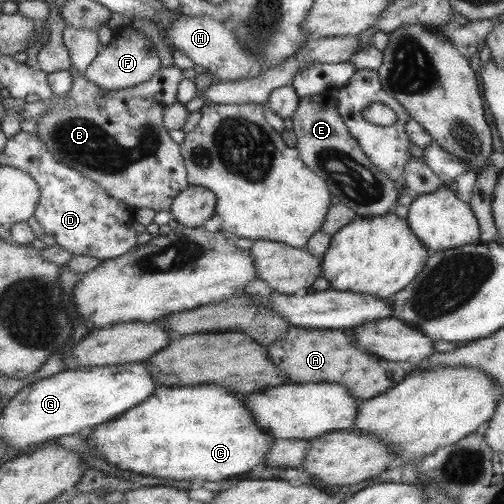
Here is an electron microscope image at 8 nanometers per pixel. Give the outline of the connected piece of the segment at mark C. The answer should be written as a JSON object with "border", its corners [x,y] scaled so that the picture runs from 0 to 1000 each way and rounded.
{"border":[[[427,760],[363,770],[313,764],[268,813],[179,857],[169,877],[181,881],[196,911],[208,905],[206,913],[244,933],[272,933],[272,940],[331,952],[403,948],[415,956],[446,952],[524,921],[542,873],[498,833],[478,786],[456,782]]]}

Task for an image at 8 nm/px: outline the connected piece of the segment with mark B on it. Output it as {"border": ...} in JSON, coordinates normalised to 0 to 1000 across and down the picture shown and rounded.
{"border":[[[347,131],[315,135],[300,159],[276,165],[254,177],[212,179],[212,188],[200,192],[200,200],[181,204],[181,208],[169,208],[169,212],[165,212],[165,208],[145,208],[145,212],[141,212],[141,208],[129,204],[133,188],[119,190],[107,187],[101,198],[97,198],[101,202],[101,216],[97,216],[89,228],[81,228],[77,240],[71,242],[75,258],[69,266],[81,270],[81,278],[85,278],[85,282],[93,286],[93,294],[97,294],[97,302],[107,306],[109,313],[117,315],[117,321],[125,321],[125,325],[133,325],[133,329],[157,337],[161,345],[169,345],[173,353],[181,353],[181,357],[188,357],[188,361],[196,361],[218,389],[256,405],[262,415],[296,413],[296,417],[306,417],[306,421],[315,417],[335,419],[345,395],[375,367],[371,361],[369,333],[363,333],[367,315],[361,312],[359,290],[351,290],[351,286],[331,270],[331,254],[323,250],[321,238],[323,218],[329,210],[351,202],[351,179],[355,163],[361,161],[359,155],[363,155],[363,151],[359,151],[359,137],[347,135]]]}

